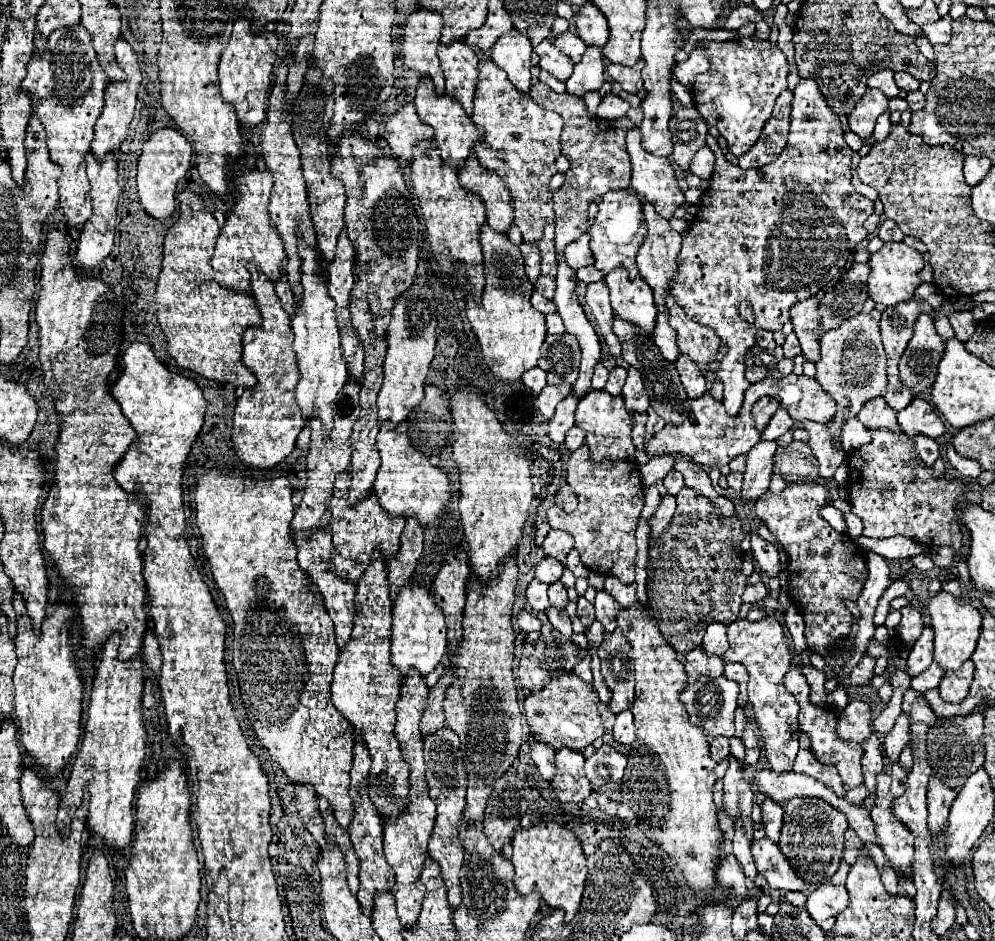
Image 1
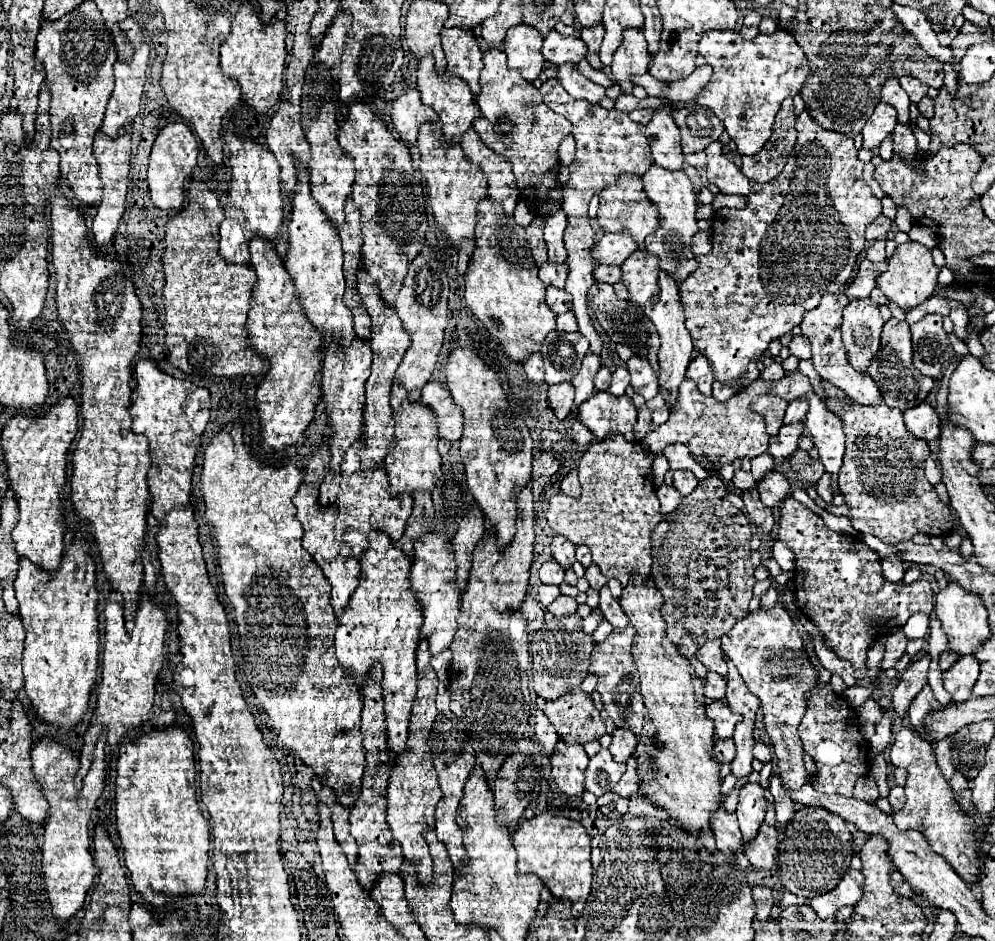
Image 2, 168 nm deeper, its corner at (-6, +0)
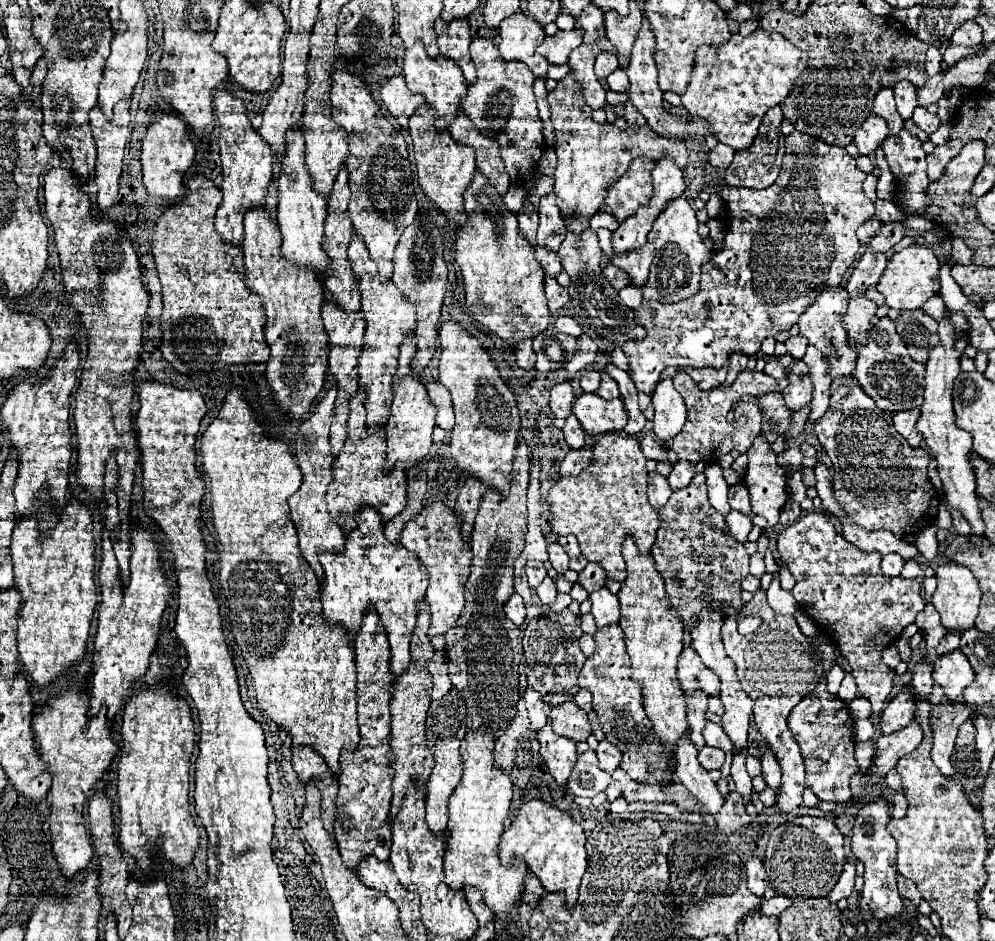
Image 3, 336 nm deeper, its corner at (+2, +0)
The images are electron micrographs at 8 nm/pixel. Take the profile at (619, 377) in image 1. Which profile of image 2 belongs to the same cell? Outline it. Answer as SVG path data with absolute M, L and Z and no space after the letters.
M617 367L613 373L613 381L609 387L609 393L613 395L625 395L625 389L629 385L629 371L625 367Z

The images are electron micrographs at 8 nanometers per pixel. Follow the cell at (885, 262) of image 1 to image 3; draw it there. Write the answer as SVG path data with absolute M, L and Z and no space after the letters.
M911 245L907 249L901 249L899 253L895 253L889 261L887 267L877 283L879 293L885 295L885 301L891 309L921 309L923 303L937 295L941 289L941 281L939 281L939 259L935 255L933 249L923 247L923 245Z

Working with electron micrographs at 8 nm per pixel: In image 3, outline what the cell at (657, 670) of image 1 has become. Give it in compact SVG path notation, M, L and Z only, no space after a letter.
M627 537L623 543L623 557L627 563L627 579L621 585L617 597L621 603L619 627L623 629L627 653L631 657L631 677L643 685L645 711L653 721L653 733L665 743L667 749L675 749L677 739L681 739L689 729L685 695L681 693L679 681L675 677L677 657L683 651L683 621L665 595L663 577L655 569L651 553L641 553L633 537Z

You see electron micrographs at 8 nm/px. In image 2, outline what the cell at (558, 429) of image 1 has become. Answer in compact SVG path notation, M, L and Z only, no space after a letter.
M587 353L585 355L585 361L579 369L579 373L571 379L573 387L575 387L575 401L573 401L573 409L571 409L571 415L569 419L575 419L577 415L577 409L583 401L587 401L593 393L595 393L595 387L593 387L593 379L599 371L599 355L593 355L593 353Z

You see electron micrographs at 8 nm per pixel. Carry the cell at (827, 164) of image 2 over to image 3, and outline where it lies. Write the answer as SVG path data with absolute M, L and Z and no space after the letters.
M793 131L785 139L785 145L787 161L779 171L777 183L761 191L733 189L727 185L719 191L733 217L727 221L723 251L715 253L713 259L703 265L701 289L697 295L675 305L659 305L643 299L637 311L633 311L637 325L645 327L647 335L639 341L627 341L621 349L627 355L637 391L651 393L659 375L669 365L717 369L729 359L731 351L743 351L745 355L757 353L765 337L791 329L807 305L811 305L825 287L843 283L845 273L855 263L859 251L855 231L875 213L873 203L861 189L867 175L843 147L825 145L825 141L817 141L805 133Z

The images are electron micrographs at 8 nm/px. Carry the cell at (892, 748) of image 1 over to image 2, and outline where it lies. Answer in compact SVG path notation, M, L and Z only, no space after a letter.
M891 747L889 759L895 767L905 767L909 771L907 785L905 785L907 801L905 801L903 809L893 815L895 825L903 831L905 829L921 831L927 837L931 849L935 853L939 853L941 857L945 857L945 861L957 873L961 873L961 877L967 883L977 881L975 875L979 871L979 849L977 849L975 831L979 825L961 811L959 803L955 801L955 797L949 789L949 783L937 769L933 749L893 749Z

